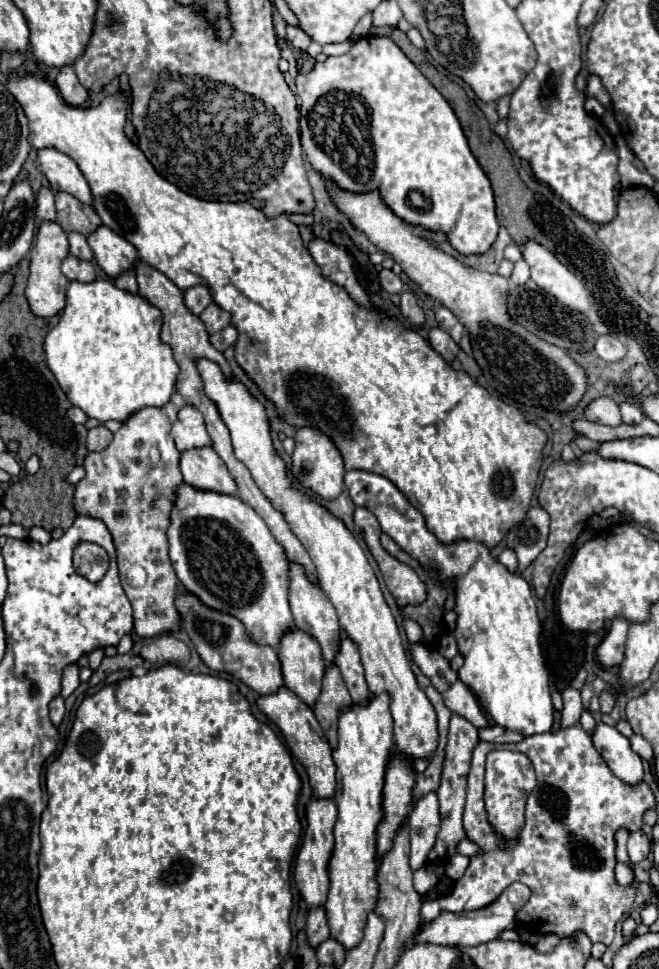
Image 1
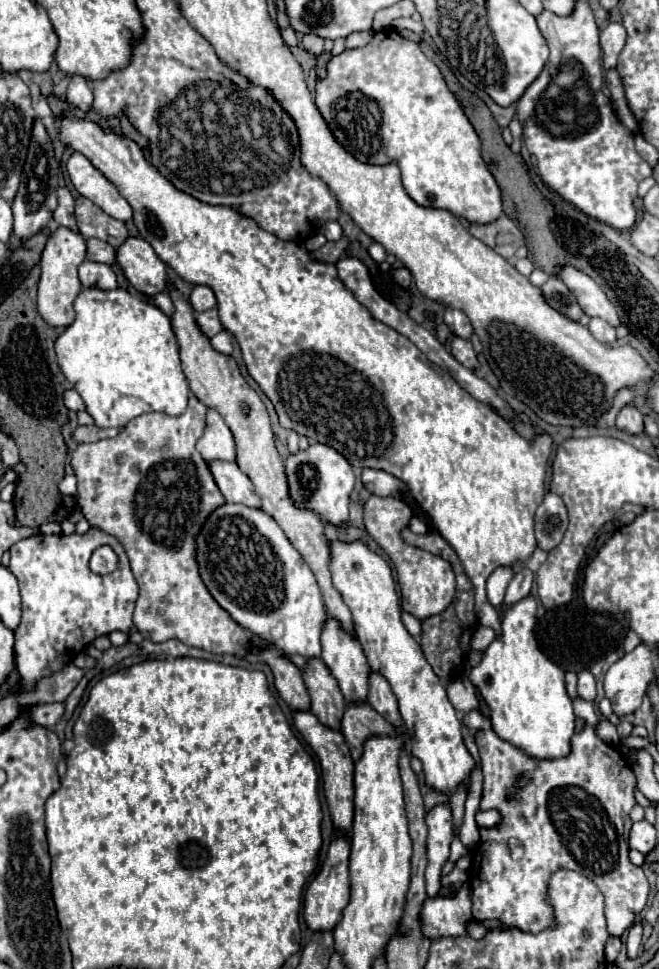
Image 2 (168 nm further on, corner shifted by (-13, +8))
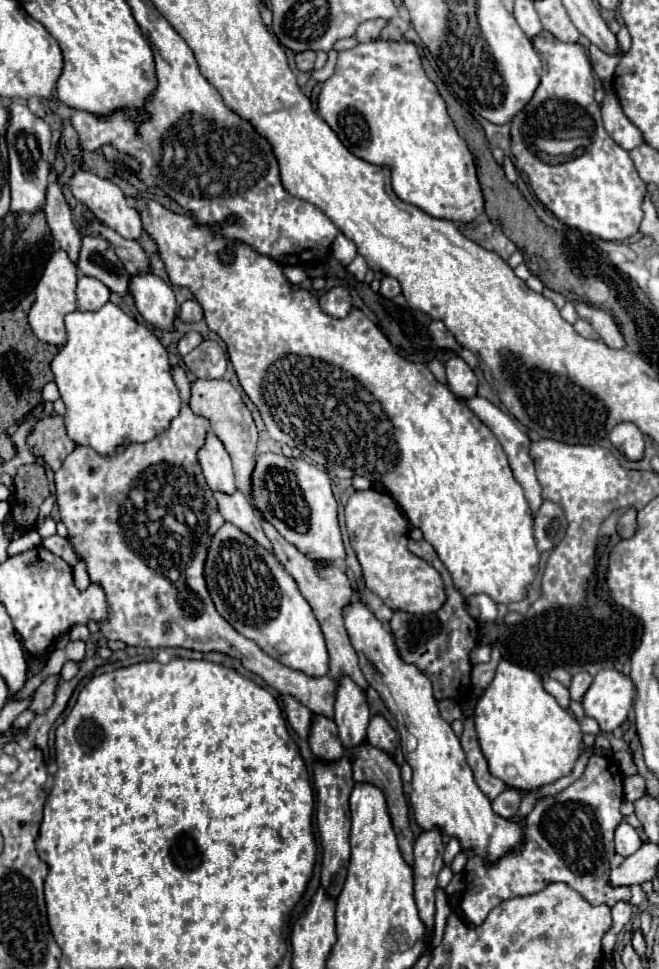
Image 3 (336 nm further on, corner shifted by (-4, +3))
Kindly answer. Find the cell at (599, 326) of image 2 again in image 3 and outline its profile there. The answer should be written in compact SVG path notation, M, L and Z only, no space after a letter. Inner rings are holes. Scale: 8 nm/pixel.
M578 318L576 322L574 322L574 330L580 334L580 336L584 336L584 338L590 338L590 340L598 340L598 334L596 334L596 330L588 324L588 322L584 322L582 318Z

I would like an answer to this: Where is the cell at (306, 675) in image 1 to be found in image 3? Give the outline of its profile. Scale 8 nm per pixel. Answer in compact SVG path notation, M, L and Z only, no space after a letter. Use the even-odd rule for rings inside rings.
M314 716L308 742L314 752L314 758L320 762L336 762L344 756L336 724L334 720L328 720L324 716Z

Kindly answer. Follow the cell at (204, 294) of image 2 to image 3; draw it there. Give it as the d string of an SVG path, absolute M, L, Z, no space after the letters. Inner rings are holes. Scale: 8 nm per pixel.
M186 300L180 306L180 320L182 322L200 322L202 320L202 308L196 300Z

